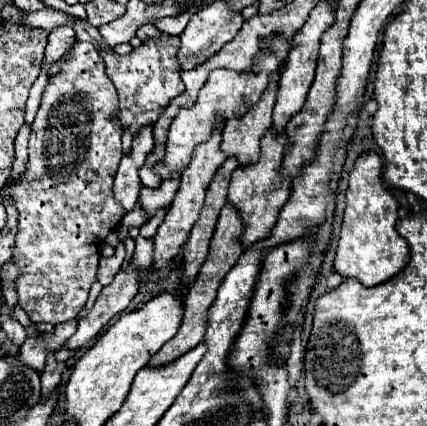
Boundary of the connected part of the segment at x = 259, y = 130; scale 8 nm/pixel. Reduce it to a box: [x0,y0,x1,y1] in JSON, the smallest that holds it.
[222,74,278,166]

